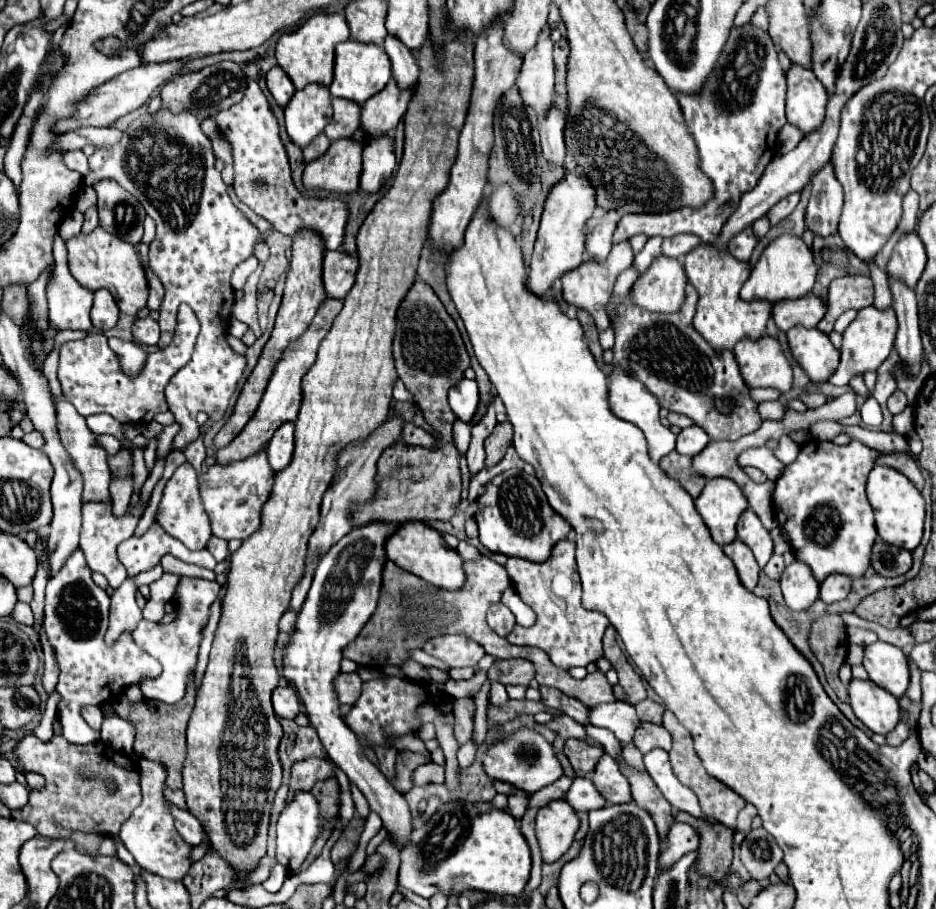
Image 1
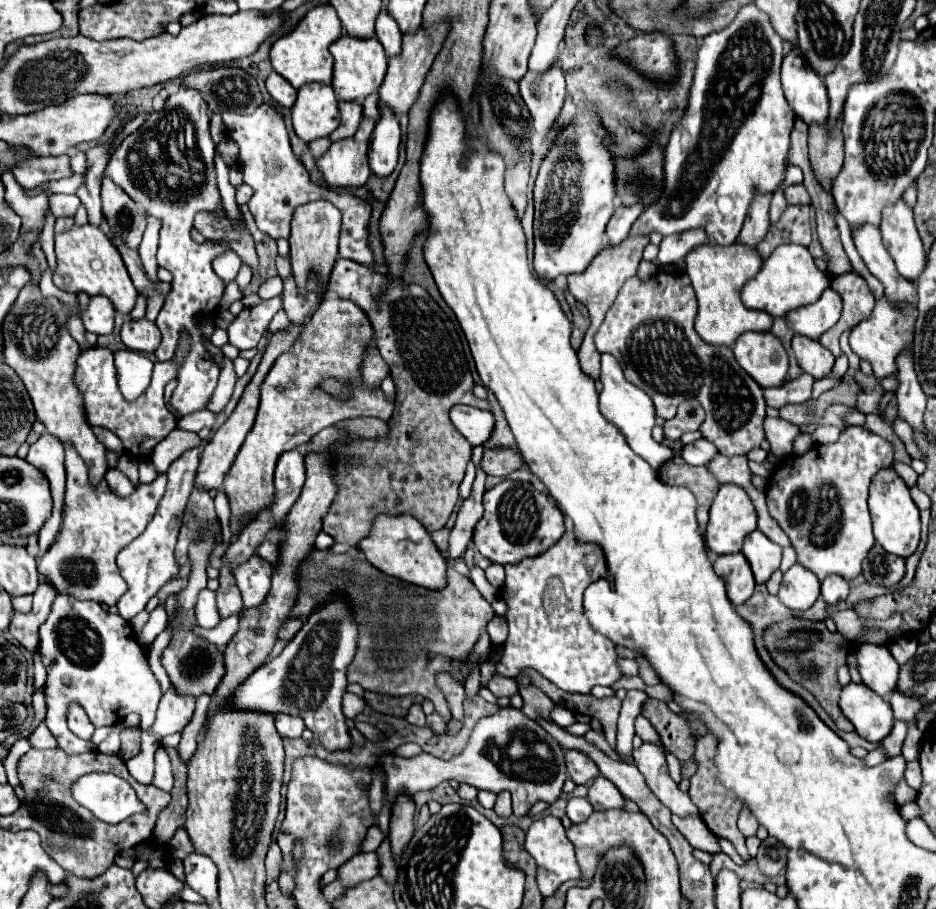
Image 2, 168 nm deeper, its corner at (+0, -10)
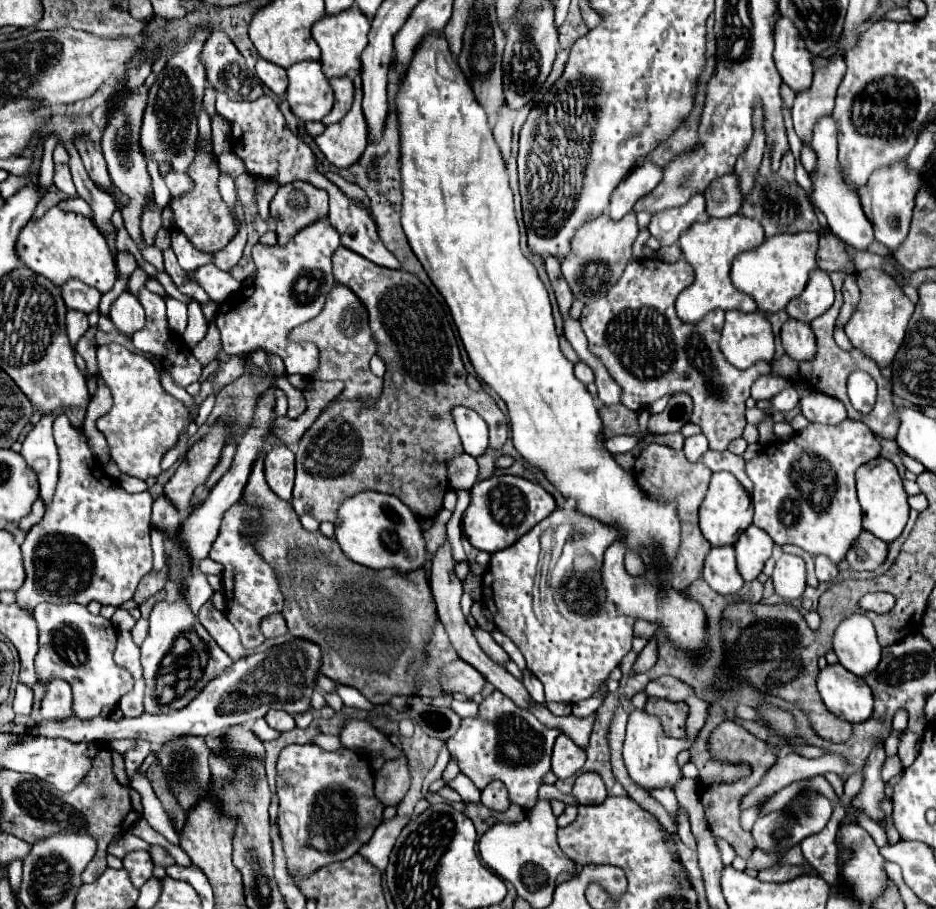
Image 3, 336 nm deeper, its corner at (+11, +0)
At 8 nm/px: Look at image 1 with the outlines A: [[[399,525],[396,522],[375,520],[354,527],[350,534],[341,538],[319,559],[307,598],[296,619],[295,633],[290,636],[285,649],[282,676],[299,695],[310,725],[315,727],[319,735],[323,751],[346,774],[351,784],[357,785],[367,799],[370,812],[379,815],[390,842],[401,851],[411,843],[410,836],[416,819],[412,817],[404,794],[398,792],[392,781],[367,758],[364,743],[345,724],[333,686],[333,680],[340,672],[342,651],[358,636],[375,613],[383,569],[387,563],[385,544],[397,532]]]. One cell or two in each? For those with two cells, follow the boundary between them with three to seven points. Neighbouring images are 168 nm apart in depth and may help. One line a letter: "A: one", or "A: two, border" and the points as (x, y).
A: one

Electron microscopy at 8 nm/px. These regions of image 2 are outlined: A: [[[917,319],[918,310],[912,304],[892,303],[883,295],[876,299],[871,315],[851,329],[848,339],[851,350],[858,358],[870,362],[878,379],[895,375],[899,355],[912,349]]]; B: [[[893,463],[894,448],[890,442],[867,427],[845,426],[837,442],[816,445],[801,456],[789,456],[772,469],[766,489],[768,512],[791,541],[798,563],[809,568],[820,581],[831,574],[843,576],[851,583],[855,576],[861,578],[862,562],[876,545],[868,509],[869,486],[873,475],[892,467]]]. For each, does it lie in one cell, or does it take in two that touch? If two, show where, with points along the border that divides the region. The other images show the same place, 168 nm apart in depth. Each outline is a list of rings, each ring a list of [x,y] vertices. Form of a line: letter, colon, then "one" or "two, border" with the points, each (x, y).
A: one
B: one

